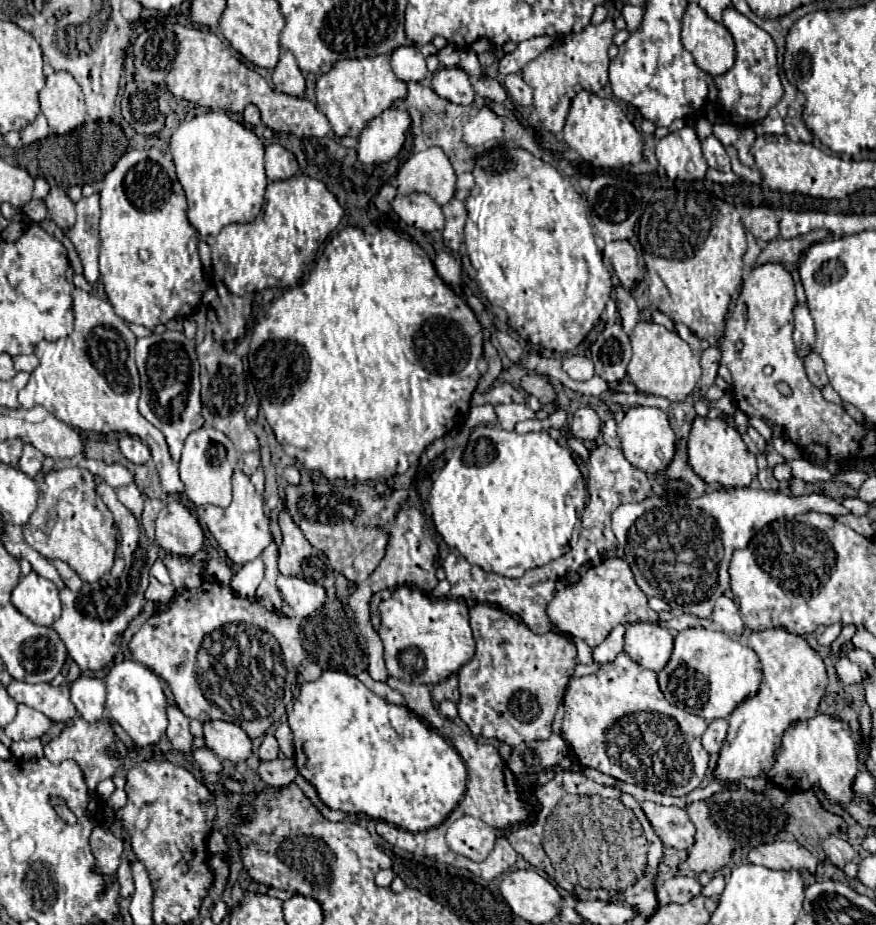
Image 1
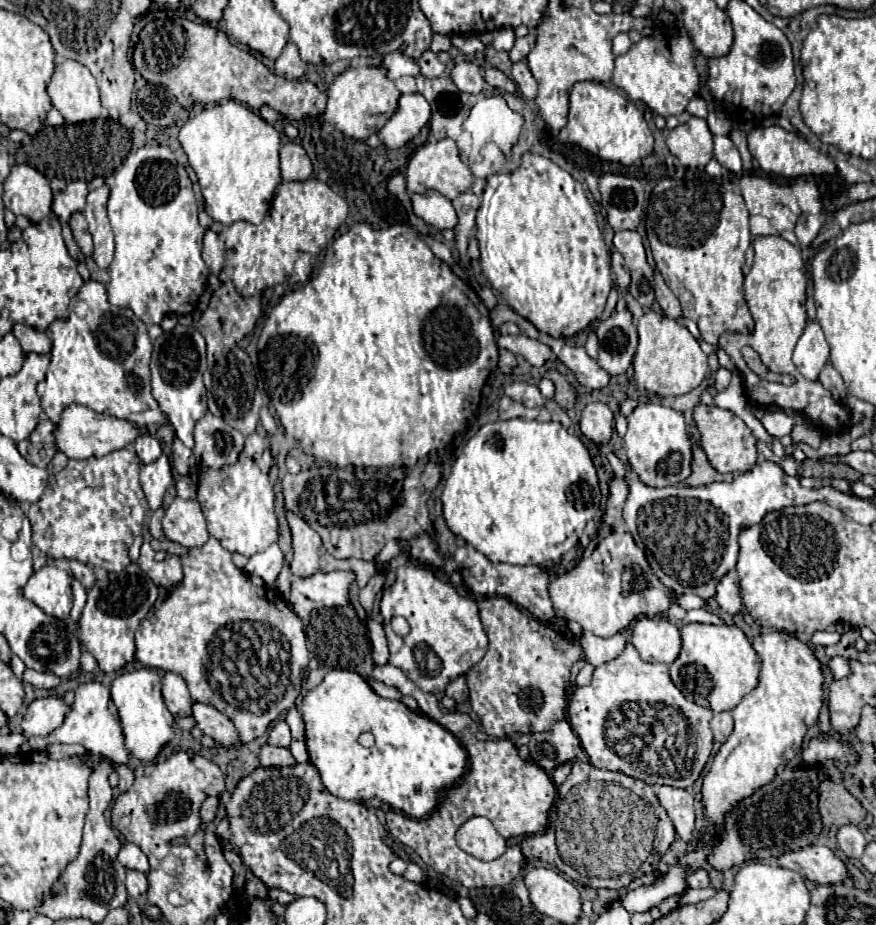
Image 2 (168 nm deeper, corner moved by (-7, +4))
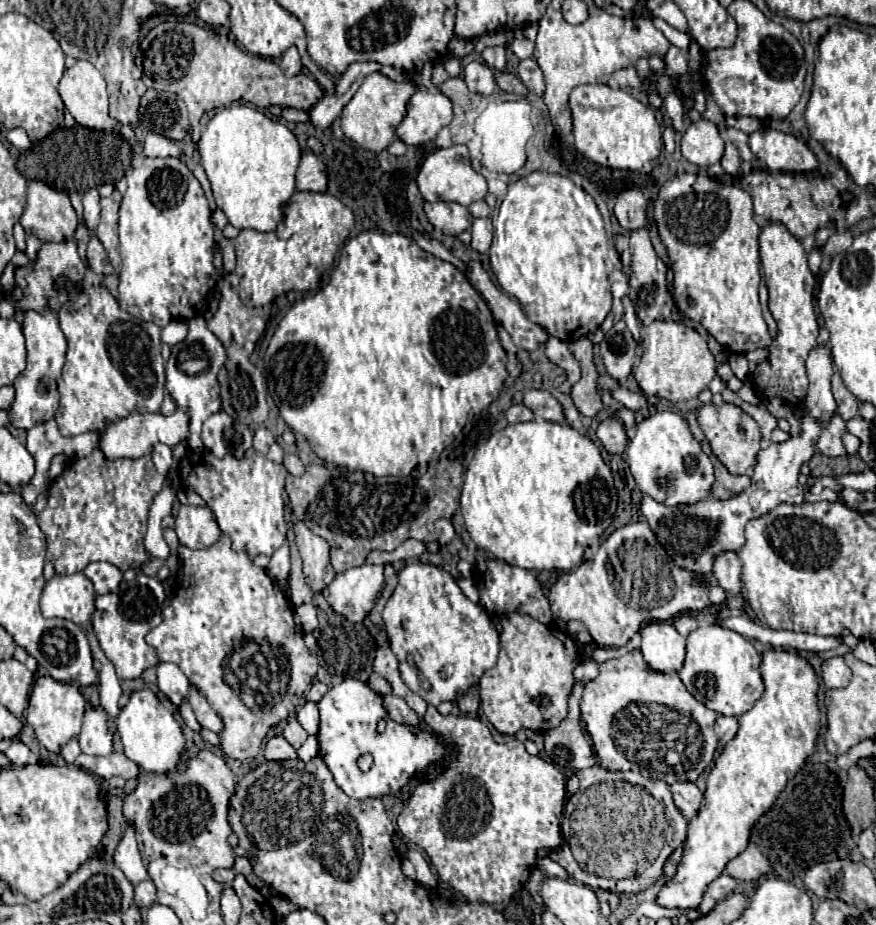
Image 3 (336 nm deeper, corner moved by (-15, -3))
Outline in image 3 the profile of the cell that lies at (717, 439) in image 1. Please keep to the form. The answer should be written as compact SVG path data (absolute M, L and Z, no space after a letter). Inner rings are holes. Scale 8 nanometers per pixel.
M722 402L720 406L716 406L716 404L704 404L698 410L698 424L700 424L706 440L710 442L710 448L712 448L714 456L728 468L728 472L732 472L732 474L750 474L750 470L756 464L758 450L760 450L760 428L758 428L758 424L756 424L754 418L750 418L742 408L738 408L734 404L728 404L728 402Z

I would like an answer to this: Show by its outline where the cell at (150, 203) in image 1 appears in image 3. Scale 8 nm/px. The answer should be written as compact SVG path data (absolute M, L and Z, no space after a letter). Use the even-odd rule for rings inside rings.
M144 158L142 166L126 172L128 190L120 204L120 256L122 266L120 278L120 298L122 310L132 316L154 322L164 328L172 320L192 320L208 292L216 284L216 268L212 264L212 244L214 244L214 224L210 220L210 206L204 196L200 182L178 158Z

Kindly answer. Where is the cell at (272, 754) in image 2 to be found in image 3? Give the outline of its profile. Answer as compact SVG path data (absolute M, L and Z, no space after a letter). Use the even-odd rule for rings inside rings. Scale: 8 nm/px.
M274 736L266 742L266 760L288 760L288 758L296 758L296 750L284 736Z

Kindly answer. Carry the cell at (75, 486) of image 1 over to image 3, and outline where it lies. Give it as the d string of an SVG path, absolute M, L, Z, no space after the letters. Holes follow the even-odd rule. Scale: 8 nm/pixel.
M96 448L90 456L70 462L64 472L54 478L54 482L48 488L48 504L44 512L38 516L38 524L42 532L46 534L48 542L48 554L46 560L50 560L58 574L74 574L82 572L90 562L110 562L118 566L122 572L128 568L138 568L146 562L148 554L144 550L144 534L146 534L146 518L148 508L156 492L162 490L166 482L166 476L160 476L152 464L150 456L142 458L118 458L108 460L100 448Z

